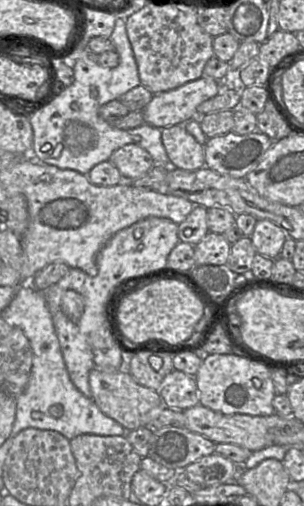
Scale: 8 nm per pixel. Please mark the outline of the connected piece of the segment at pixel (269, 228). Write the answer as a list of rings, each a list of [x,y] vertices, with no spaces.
[[[258,220],[250,236],[256,253],[277,259],[287,235],[284,230],[270,220]]]

